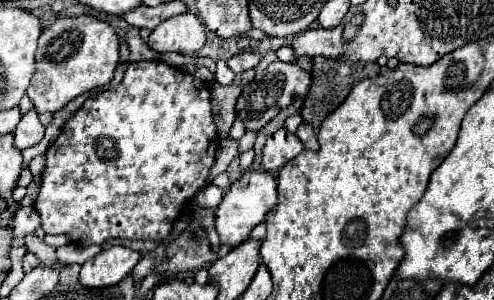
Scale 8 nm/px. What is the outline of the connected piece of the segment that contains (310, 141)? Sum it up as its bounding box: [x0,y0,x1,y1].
[297,123,319,151]

